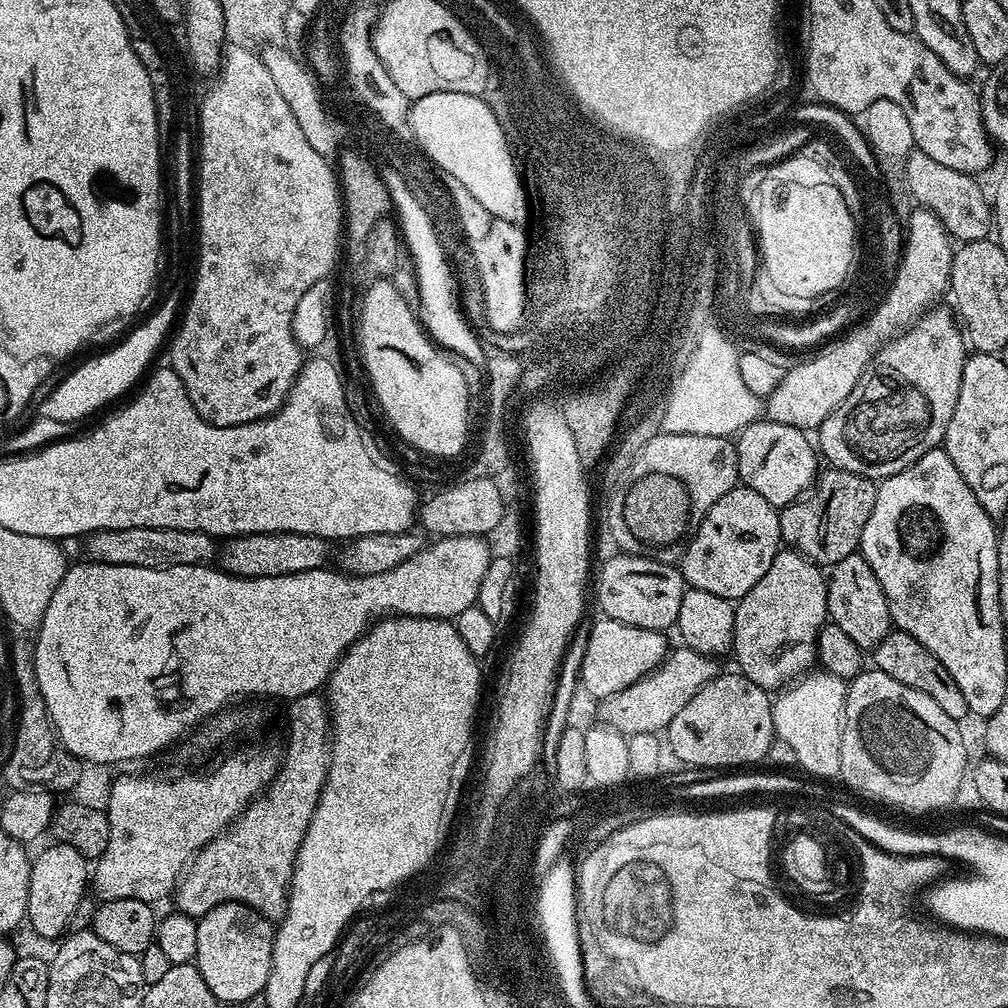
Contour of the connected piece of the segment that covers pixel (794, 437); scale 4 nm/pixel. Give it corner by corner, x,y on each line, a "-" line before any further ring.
761,418
735,437
738,470
743,487
754,490
779,510
793,504
815,485
818,475
818,452
807,440
805,429

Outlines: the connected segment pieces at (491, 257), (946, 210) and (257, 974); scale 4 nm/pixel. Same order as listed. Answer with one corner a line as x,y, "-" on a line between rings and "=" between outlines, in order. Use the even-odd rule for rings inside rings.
493,219
490,231
488,231
485,238
471,243
470,246
470,249
472,249
472,258
478,266
478,272
480,274
482,296
485,299
486,318
492,329
503,332
503,334
514,332
515,329
521,327
526,320
526,292
528,296
528,280
526,284
526,278
524,276
526,270
526,236
523,232
524,230
521,225
506,222
505,220
=
919,150
909,152
902,167
904,176
908,179
908,192
917,200
915,203
936,215
948,231
949,237
960,242
989,239
994,228
994,208
989,197
988,200
984,197
976,176
950,170
950,166
934,162
930,154
=
219,904
199,917
196,925
198,950
194,963
221,1005
243,1006
248,999
264,991
270,978
276,937
273,921
245,904

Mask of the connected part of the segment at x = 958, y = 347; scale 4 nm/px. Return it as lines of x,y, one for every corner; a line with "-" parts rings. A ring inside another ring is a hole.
933,306
920,317
916,323
904,329
898,336
893,336
887,344
881,347
880,351
873,356
871,362
868,363
866,371
860,375
860,380
854,386
854,390
850,390
850,394
843,400
835,410
820,423
818,435
820,435
820,444
818,440
818,452
821,457
828,459
827,463
833,468
841,468
847,472
853,472
859,476
866,476
870,480
877,482
886,479
888,476
898,474
902,470
909,468
914,462
918,462
918,458
922,458
922,454
926,454
930,450
941,447
944,443
944,435
946,434
946,426
950,426
950,418
954,414
954,406
958,402
958,390
962,386
962,370
966,359
966,336
962,331
961,325
958,323
957,317
951,311
948,312
941,306

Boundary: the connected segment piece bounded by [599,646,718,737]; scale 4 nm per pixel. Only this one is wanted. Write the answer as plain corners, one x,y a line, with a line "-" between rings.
673,647
659,668
626,686
626,690
618,690
618,694
603,697
599,701
599,719
627,737
663,733
668,724
674,722
674,714
678,714
678,710
682,710
682,706
686,706
686,702
690,702
690,698
694,698
702,686
706,686
718,675
716,664
713,657
698,654
693,648

